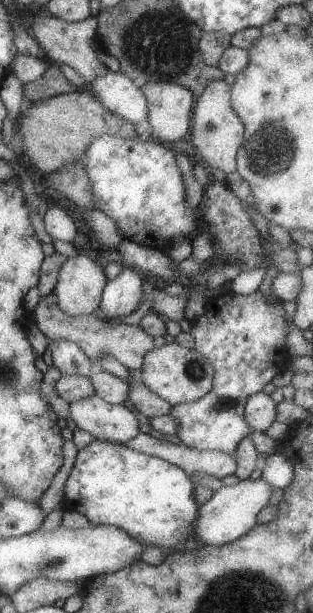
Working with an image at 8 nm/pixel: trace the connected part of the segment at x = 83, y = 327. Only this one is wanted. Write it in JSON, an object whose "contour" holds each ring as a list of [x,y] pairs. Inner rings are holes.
{"contour":[[[51,292],[38,299],[38,303],[29,317],[47,339],[73,342],[89,359],[97,359],[105,354],[111,354],[127,370],[139,369],[145,353],[153,349],[152,337],[138,325],[108,325],[97,315],[97,312],[77,317],[68,316],[56,306],[56,299]]]}

